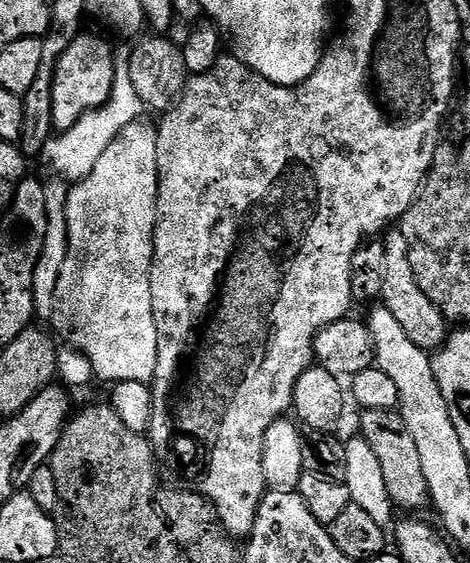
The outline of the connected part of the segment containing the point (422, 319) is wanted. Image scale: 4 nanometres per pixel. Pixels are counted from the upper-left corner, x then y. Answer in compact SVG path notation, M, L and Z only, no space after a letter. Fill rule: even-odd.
M399 228L390 229L383 238L386 255L386 275L383 276L382 305L387 306L391 316L403 327L412 341L427 352L440 349L449 335L449 322L433 301L418 286L412 271L407 240Z

